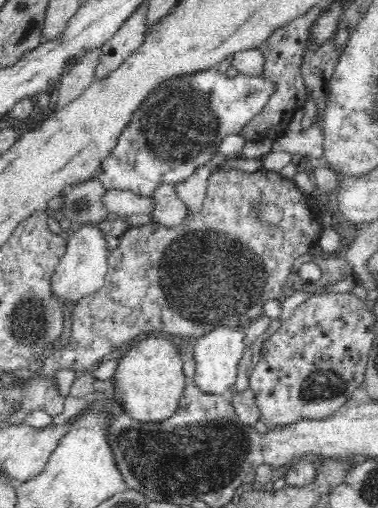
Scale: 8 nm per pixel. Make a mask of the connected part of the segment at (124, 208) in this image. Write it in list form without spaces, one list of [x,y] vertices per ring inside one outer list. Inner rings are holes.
[[[106,188],[100,198],[103,208],[111,215],[125,216],[135,213],[151,213],[154,210],[154,200],[149,195],[133,194],[130,190]]]

